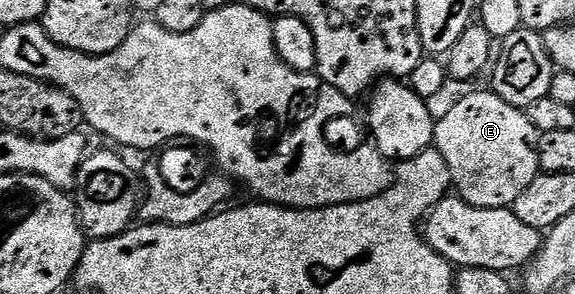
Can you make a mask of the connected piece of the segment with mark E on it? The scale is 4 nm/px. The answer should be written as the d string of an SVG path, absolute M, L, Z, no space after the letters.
M493 89L478 90L475 94L466 94L443 118L434 123L433 145L444 156L450 169L450 181L453 189L468 204L504 210L513 207L514 201L538 177L538 135L525 109L505 102Z

